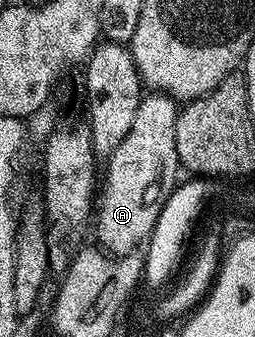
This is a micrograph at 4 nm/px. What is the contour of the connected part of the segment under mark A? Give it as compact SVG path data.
M146 94L136 110L132 130L124 142L105 161L106 181L101 181L96 196L98 240L107 253L125 256L133 253L138 243L150 238L153 226L160 218L161 208L179 183L180 165L176 154L176 118L179 105L165 94Z

